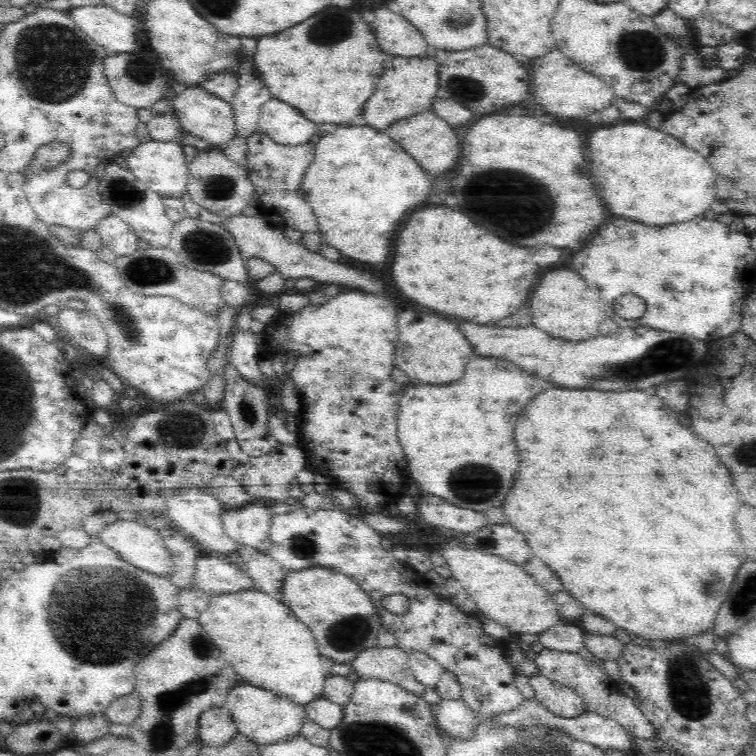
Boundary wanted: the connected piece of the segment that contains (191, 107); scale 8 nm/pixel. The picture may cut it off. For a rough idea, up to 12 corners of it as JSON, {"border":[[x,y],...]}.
{"border":[[200,86],[169,98],[183,132],[207,146],[234,138],[232,105]]}

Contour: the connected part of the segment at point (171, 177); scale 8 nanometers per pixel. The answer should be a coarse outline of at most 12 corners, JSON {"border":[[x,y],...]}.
{"border":[[151,139],[124,159],[136,179],[163,197],[180,197],[191,152]]}

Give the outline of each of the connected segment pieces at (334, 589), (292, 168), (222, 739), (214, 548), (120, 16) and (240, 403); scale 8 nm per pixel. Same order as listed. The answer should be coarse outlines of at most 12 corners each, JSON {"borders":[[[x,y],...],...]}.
{"borders":[[[326,567],[285,574],[279,597],[320,654],[349,664],[378,644],[359,584]],[[247,141],[254,210],[293,236],[319,228],[301,187],[314,143]],[[225,706],[200,715],[197,744],[225,745],[237,726]],[[206,488],[170,493],[166,523],[203,554],[227,559],[239,545],[220,522],[226,509]],[[102,5],[73,7],[74,23],[112,52],[136,50],[136,20]],[[224,368],[220,408],[241,450],[258,458],[279,443],[268,431],[270,394]]]}

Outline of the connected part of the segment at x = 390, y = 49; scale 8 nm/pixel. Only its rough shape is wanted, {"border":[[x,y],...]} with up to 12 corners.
{"border":[[395,8],[370,22],[389,56],[425,58],[433,49]]}

